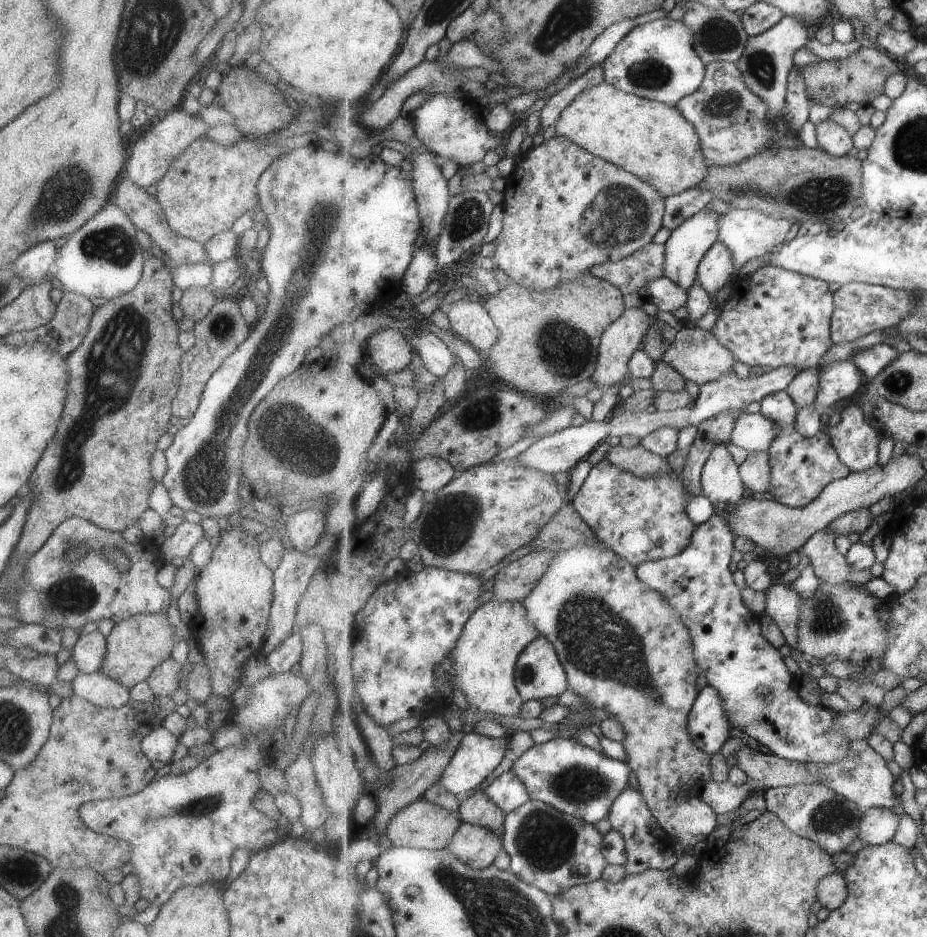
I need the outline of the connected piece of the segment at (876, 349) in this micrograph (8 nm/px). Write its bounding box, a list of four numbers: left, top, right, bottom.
[853,343,902,383]

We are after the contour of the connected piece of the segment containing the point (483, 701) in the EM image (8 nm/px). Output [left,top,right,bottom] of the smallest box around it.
[451,599,542,717]

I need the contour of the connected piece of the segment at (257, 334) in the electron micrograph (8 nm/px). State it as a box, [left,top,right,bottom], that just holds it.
[163,142,424,522]

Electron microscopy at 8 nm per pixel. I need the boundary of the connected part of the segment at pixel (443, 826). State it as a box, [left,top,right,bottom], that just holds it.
[387,797,463,850]

